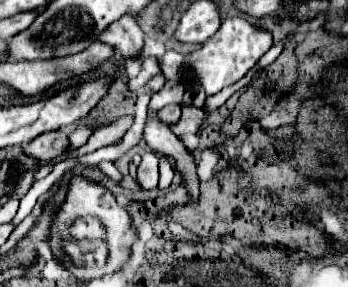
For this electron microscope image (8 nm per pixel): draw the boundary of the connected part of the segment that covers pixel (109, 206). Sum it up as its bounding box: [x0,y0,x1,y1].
[55,177,137,271]

